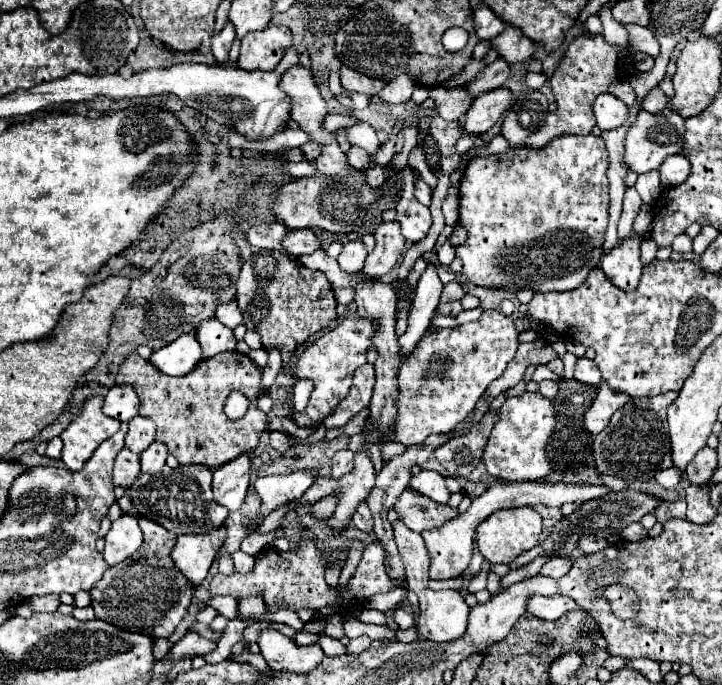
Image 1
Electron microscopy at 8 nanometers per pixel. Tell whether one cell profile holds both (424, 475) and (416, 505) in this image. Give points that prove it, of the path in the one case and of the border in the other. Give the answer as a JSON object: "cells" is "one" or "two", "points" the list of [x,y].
{"cells":"two","points":[[409,487],[412,491],[418,492],[420,495],[426,496],[428,499],[434,500],[436,503],[448,504]]}

